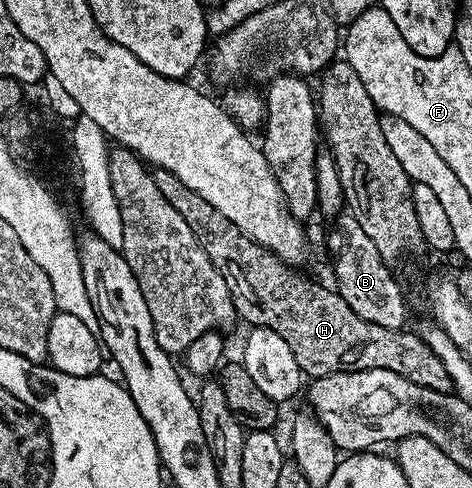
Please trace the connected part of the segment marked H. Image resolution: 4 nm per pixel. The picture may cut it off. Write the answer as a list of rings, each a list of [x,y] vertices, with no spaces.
[[[153,168],[152,173],[160,193],[191,226],[199,246],[206,251],[215,270],[223,274],[223,282],[227,282],[227,290],[231,290],[238,317],[242,321],[245,319],[249,326],[275,330],[291,346],[295,360],[306,377],[359,370],[391,370],[391,374],[407,378],[407,382],[415,382],[415,386],[453,392],[452,380],[443,362],[416,331],[387,330],[387,326],[375,326],[375,322],[359,318],[359,314],[355,314],[355,310],[351,310],[351,306],[347,306],[332,287],[324,288],[300,276],[296,267],[284,264],[278,256],[247,238],[235,222],[219,214],[219,210],[215,210],[211,202],[199,198],[195,190],[187,190],[175,174],[162,168]]]

